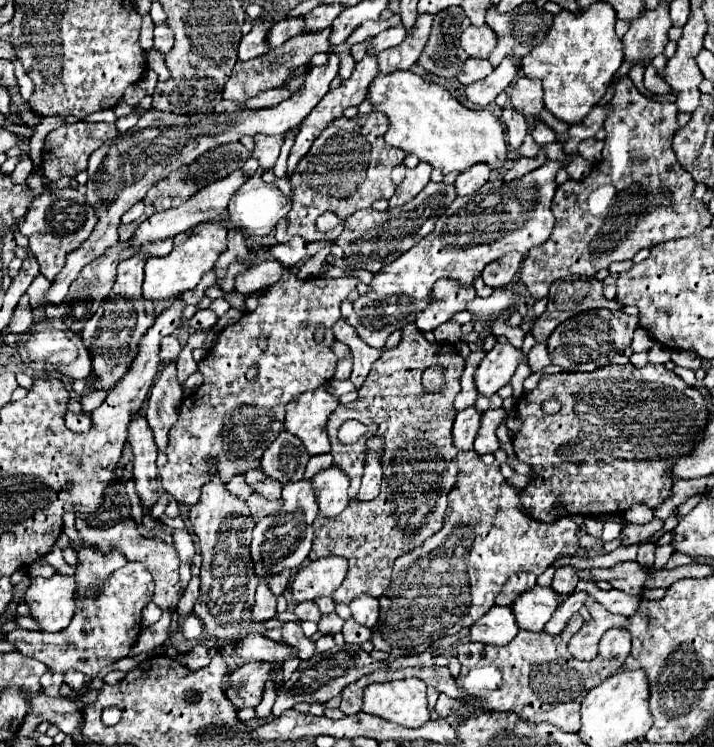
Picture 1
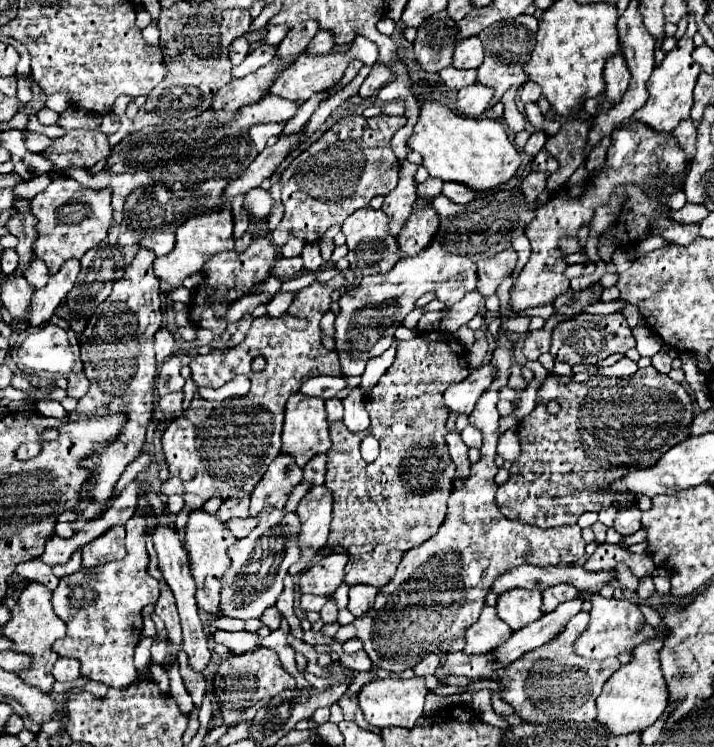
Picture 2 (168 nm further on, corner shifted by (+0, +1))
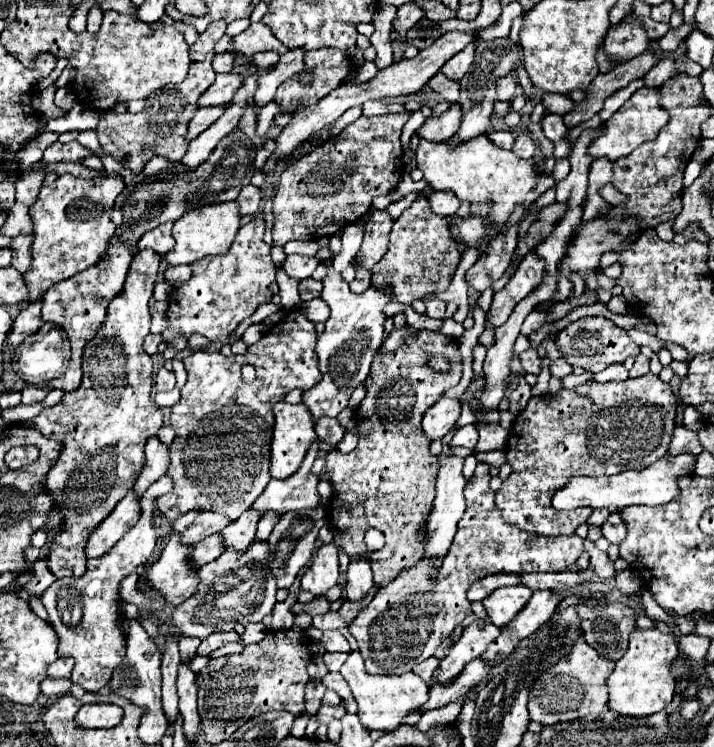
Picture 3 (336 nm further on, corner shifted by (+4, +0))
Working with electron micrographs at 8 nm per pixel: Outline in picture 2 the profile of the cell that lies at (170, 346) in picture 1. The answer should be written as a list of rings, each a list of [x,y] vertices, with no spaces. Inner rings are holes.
[[[161,328],[157,330],[155,334],[155,354],[157,354],[157,362],[165,362],[173,350],[175,350],[175,336],[173,332],[169,332],[167,328]]]

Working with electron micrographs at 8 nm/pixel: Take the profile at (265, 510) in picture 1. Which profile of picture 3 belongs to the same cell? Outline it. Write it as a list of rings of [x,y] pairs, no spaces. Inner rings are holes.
[[[219,533],[209,535],[195,545],[193,563],[195,563],[195,567],[201,567],[201,565],[217,559],[221,553],[223,553],[223,537]]]

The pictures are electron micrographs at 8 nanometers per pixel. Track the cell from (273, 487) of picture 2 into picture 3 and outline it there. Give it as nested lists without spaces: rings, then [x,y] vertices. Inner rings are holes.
[[[249,509],[245,515],[241,515],[241,519],[233,521],[231,525],[227,525],[221,531],[223,539],[227,539],[227,547],[225,549],[235,547],[237,551],[243,551],[253,539],[259,519],[261,519],[261,513],[257,509]]]

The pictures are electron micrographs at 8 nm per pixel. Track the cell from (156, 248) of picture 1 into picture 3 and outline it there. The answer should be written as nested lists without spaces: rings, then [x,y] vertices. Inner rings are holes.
[[[163,223],[163,225],[147,231],[147,233],[141,237],[139,245],[141,245],[141,247],[149,247],[149,249],[153,249],[153,251],[159,253],[159,255],[165,255],[165,253],[167,253],[169,249],[173,249],[173,245],[175,245],[175,241],[173,241],[173,237],[171,237],[171,227],[173,227],[173,223]]]

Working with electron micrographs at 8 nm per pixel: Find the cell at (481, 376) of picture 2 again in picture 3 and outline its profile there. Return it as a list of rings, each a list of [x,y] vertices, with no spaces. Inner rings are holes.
[[[441,397],[423,417],[425,435],[431,441],[443,439],[443,435],[455,425],[459,415],[461,415],[461,401],[459,399]]]

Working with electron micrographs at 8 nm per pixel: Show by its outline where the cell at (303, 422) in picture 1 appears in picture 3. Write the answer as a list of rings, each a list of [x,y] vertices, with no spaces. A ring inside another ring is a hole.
[[[279,401],[273,407],[275,427],[271,441],[271,475],[275,479],[287,479],[301,467],[307,449],[315,435],[313,415],[305,411],[305,405],[291,405],[287,401]]]

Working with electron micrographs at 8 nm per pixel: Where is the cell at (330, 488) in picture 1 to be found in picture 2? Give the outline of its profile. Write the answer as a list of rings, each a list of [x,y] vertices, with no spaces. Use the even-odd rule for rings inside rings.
[[[313,486],[297,506],[301,520],[301,532],[297,544],[301,558],[289,568],[289,574],[301,574],[311,566],[311,560],[323,550],[329,536],[329,524],[333,518],[333,494],[325,486]]]

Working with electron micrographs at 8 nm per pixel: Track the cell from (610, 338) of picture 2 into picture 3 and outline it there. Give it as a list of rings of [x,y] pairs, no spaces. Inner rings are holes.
[[[583,317],[579,321],[571,323],[569,327],[565,327],[563,331],[559,331],[553,341],[555,341],[561,357],[569,365],[583,367],[591,373],[603,371],[605,367],[609,367],[613,363],[623,363],[631,355],[633,357],[639,355],[639,347],[627,337],[627,331],[623,327],[617,327],[611,319],[605,319],[605,317]]]

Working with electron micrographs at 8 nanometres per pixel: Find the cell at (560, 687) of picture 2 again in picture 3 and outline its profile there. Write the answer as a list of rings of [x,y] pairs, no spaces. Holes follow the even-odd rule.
[[[579,631],[567,657],[559,659],[555,667],[543,671],[529,689],[529,717],[541,725],[555,725],[559,721],[573,721],[587,715],[601,715],[607,709],[605,679],[613,671],[615,661],[605,659],[585,643]]]

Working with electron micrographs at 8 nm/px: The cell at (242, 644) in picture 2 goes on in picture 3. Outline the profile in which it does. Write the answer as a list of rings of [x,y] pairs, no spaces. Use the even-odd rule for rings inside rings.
[[[217,631],[217,633],[211,633],[207,639],[201,641],[201,645],[197,649],[197,655],[209,657],[211,651],[219,649],[225,643],[233,643],[233,641],[241,641],[241,635],[235,633],[235,631]]]

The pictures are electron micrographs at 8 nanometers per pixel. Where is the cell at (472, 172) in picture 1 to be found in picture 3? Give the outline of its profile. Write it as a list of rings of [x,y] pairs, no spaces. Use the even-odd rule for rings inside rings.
[[[433,191],[427,199],[431,203],[433,213],[445,217],[453,217],[461,207],[461,201],[457,199],[457,195],[453,195],[453,191]]]

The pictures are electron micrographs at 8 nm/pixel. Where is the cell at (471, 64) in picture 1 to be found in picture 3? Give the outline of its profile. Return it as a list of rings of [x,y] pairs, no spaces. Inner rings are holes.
[[[441,71],[429,81],[429,87],[449,103],[455,103],[459,99],[459,81],[445,77]]]

